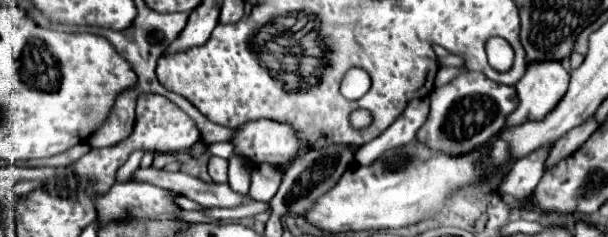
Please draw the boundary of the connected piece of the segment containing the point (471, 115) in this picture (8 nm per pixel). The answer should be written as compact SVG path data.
M462 72L446 86L432 94L430 116L416 134L416 140L436 152L462 156L476 150L504 126L504 118L518 106L518 96L512 86L496 84L482 72Z

